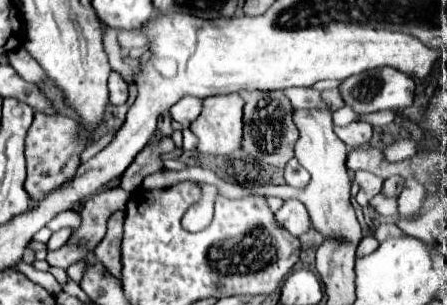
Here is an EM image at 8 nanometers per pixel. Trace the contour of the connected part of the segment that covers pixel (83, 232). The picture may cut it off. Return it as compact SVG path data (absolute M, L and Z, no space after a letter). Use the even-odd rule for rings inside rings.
M113 187L109 191L103 191L103 193L97 193L93 197L89 197L85 203L83 203L83 211L81 211L81 225L77 228L77 233L57 251L49 251L47 253L47 263L53 265L53 267L61 267L61 269L67 269L69 265L81 261L85 257L85 253L91 253L93 249L100 243L107 231L107 219L117 211L117 209L123 209L129 201L129 193L125 193L121 187Z

